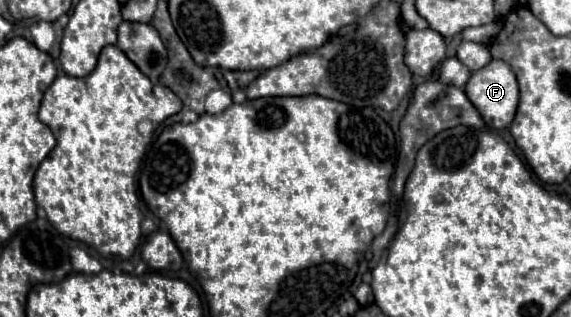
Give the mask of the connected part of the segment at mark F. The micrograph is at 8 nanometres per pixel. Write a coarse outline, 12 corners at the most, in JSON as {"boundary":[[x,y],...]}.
{"boundary":[[506,61],[474,71],[464,91],[490,129],[506,129],[518,83]]}

